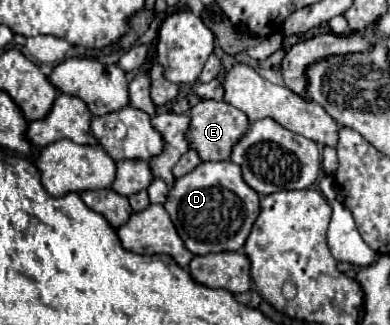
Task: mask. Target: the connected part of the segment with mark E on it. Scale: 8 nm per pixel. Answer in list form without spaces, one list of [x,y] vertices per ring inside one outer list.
[[[205,99],[205,101],[199,101],[191,109],[191,129],[189,129],[187,137],[189,137],[191,147],[197,149],[197,153],[201,153],[203,161],[225,161],[231,157],[233,147],[245,135],[249,125],[251,123],[249,123],[247,115],[243,111],[235,109],[233,105],[229,105],[227,101]]]

